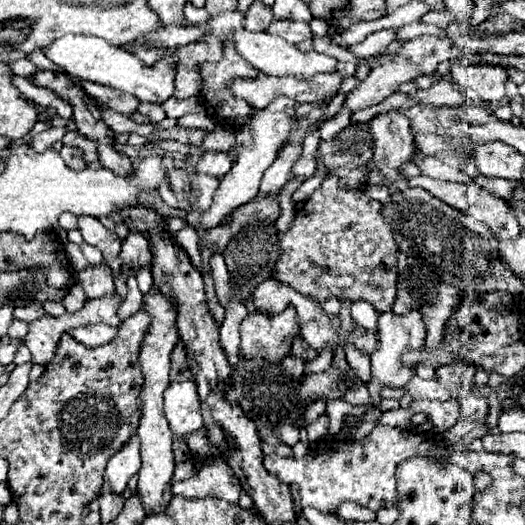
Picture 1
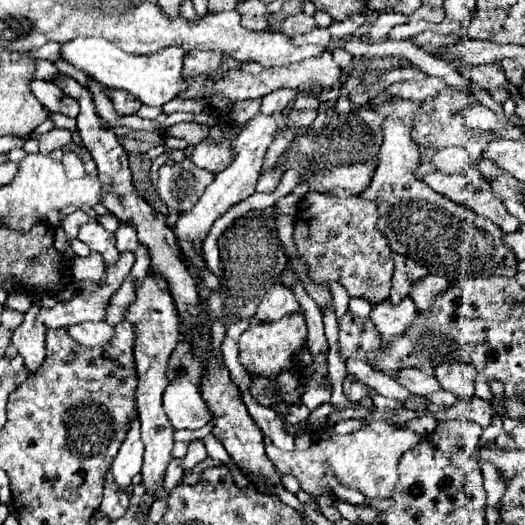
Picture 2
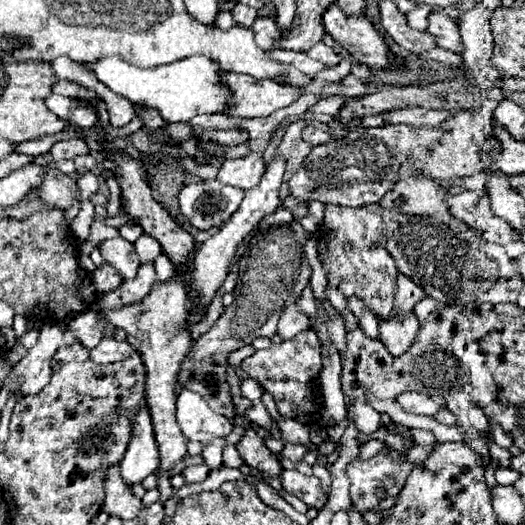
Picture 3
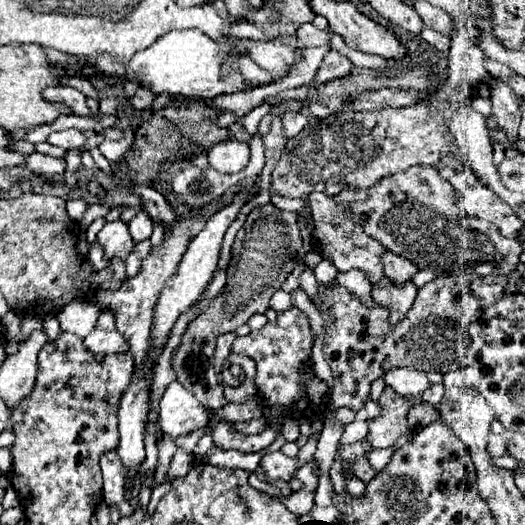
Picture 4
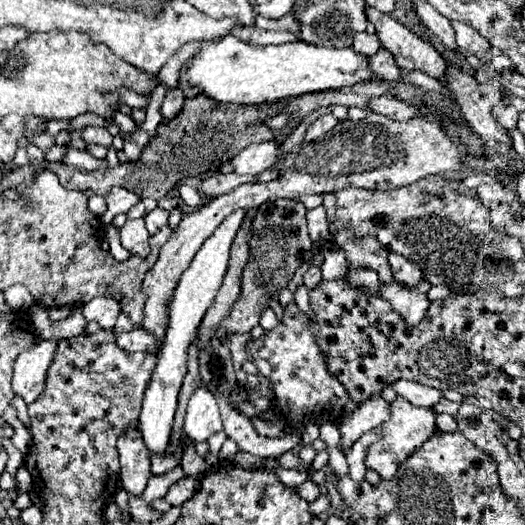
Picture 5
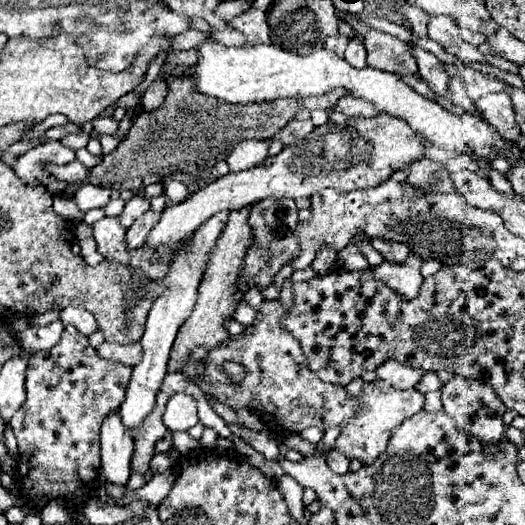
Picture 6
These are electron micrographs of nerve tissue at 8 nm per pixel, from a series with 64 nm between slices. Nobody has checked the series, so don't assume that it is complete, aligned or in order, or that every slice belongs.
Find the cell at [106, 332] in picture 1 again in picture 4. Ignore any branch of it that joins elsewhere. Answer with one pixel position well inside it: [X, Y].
[109, 342]

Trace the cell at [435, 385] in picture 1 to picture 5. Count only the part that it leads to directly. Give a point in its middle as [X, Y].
[418, 395]

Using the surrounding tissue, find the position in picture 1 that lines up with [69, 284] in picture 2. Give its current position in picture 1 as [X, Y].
[79, 289]

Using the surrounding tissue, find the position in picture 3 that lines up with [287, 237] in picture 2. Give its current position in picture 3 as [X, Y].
[308, 250]

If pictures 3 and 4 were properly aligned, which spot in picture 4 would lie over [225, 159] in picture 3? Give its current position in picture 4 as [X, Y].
[211, 144]

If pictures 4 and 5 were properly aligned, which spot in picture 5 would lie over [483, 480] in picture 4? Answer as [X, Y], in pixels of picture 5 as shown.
[507, 488]

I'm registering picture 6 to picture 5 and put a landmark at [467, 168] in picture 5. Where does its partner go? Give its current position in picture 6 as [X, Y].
[439, 157]

